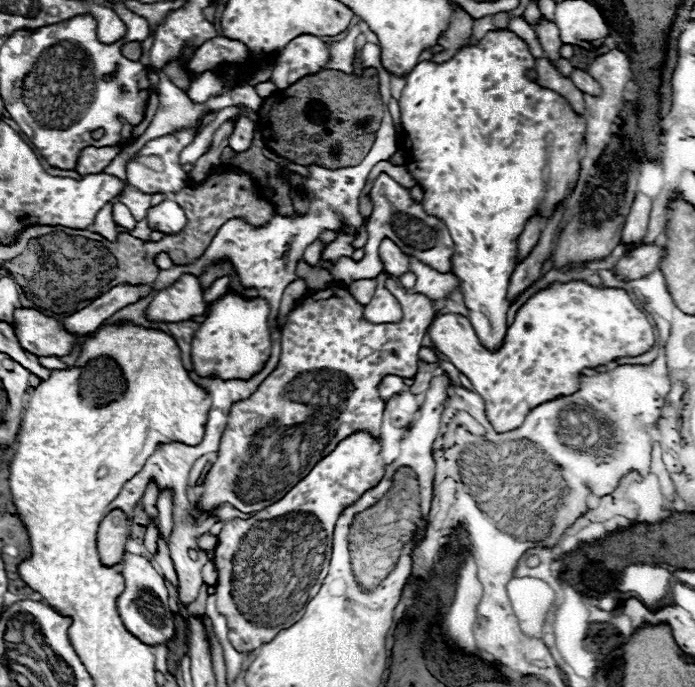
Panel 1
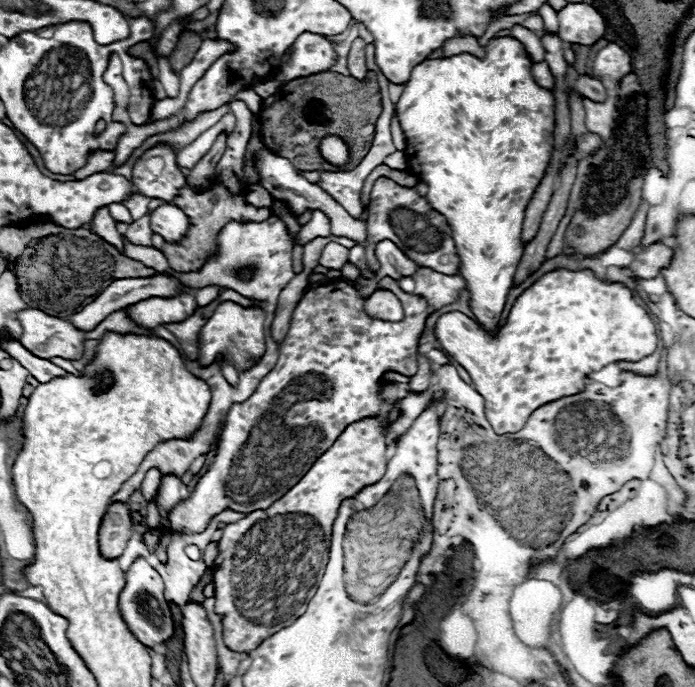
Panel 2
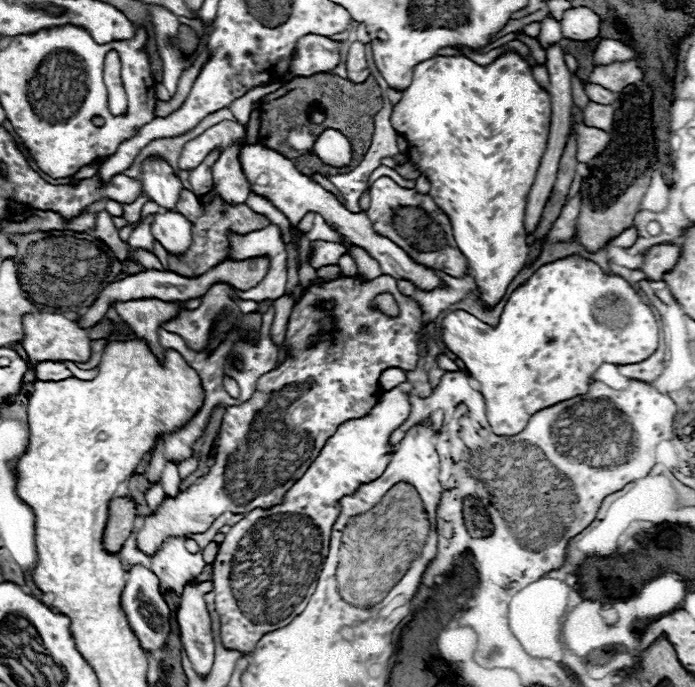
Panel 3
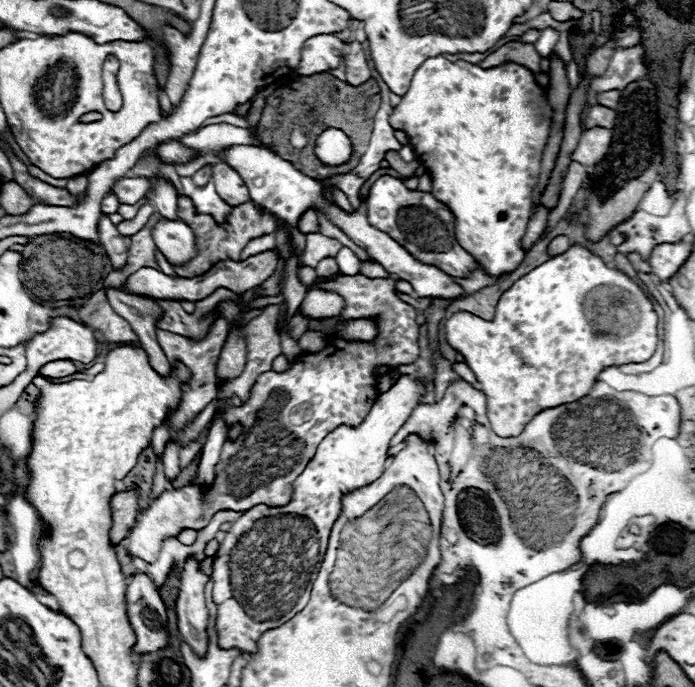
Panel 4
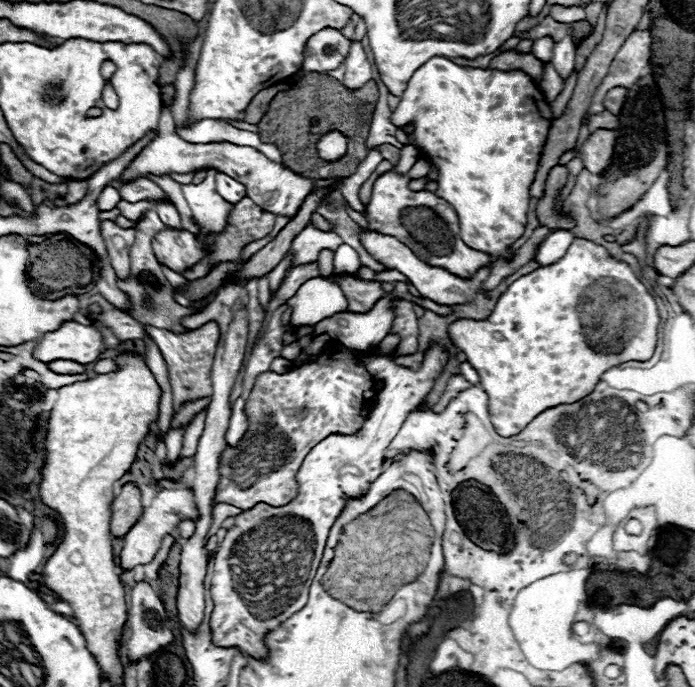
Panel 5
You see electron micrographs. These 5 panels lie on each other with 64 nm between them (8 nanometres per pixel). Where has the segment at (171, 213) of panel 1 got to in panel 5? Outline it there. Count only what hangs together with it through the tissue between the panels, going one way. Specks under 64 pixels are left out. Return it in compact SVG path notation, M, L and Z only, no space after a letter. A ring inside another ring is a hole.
M168 226L154 236L152 250L156 258L174 272L184 272L204 256L204 248L196 234Z

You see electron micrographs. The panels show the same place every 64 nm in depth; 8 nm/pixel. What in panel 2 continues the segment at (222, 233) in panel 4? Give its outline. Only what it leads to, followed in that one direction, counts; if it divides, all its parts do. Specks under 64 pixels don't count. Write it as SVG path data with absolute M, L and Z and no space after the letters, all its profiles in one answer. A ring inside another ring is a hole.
M212 182L206 190L196 192L190 186L184 186L176 196L174 196L174 204L184 210L184 214L188 216L188 232L184 234L184 238L178 244L170 244L164 242L162 250L170 262L172 270L178 272L190 272L200 268L200 264L204 262L204 256L208 256L208 252L214 250L214 240L216 234L220 232L220 228L230 222L230 220L240 220L240 222L264 222L272 216L272 212L268 208L256 208L252 204L246 202L246 194L230 194L228 188L222 182Z

